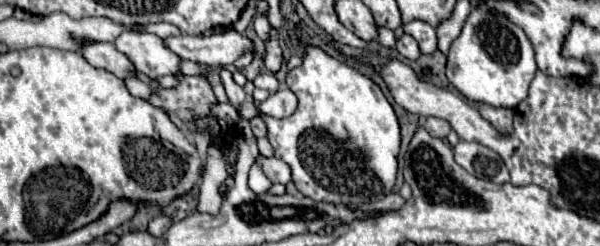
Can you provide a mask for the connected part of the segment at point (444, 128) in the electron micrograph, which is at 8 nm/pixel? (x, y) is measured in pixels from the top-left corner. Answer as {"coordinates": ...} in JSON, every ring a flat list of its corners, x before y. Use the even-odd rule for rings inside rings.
{"coordinates":[[427,118,425,130,427,130,431,136,435,136,435,138,445,138,445,136,449,134,451,126,449,126,449,122,445,122,445,120,441,120,441,118]]}

